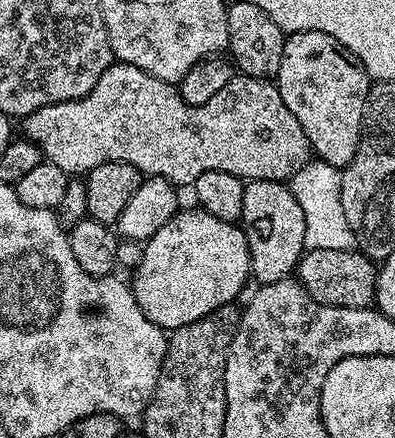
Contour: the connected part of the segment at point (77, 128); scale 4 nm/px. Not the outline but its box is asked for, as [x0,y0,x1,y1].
[21,61,312,188]

